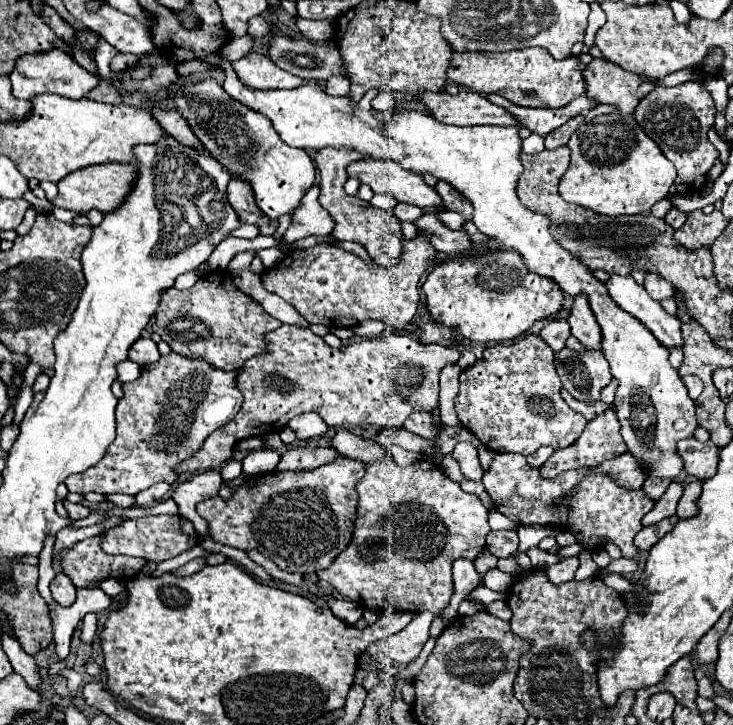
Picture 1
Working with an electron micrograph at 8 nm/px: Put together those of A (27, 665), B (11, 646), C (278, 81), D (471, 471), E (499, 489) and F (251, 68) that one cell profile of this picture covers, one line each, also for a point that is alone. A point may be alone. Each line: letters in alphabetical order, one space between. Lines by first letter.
A B
C F
D
E

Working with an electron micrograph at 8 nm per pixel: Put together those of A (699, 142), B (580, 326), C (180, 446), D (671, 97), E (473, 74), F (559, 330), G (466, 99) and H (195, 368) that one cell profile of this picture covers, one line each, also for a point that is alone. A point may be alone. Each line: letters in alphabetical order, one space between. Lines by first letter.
A D
B
C H
E
F
G

